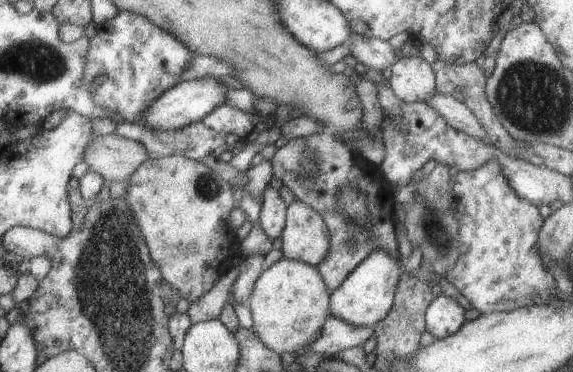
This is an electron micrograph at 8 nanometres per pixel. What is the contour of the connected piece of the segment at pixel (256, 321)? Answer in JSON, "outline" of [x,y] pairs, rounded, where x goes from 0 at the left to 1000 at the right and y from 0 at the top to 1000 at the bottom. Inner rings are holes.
{"outline":[[[494,691],[454,731],[424,847],[449,909],[485,954],[513,946],[551,914],[574,849],[574,793],[555,720]]]}

